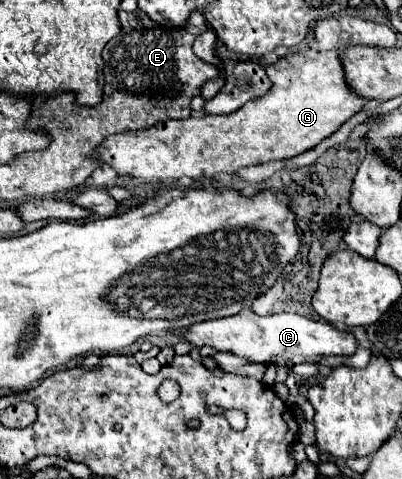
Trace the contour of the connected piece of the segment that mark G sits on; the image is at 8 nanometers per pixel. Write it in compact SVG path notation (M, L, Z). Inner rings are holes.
M301 49L297 53L281 57L277 63L267 65L265 69L273 83L273 87L269 89L269 95L263 95L261 99L253 99L245 103L245 107L237 109L231 115L201 115L201 117L157 123L151 129L109 135L95 149L97 159L113 167L119 177L135 177L145 183L177 181L183 175L191 177L193 181L213 179L219 173L237 173L239 169L249 167L249 165L261 165L267 161L289 159L289 157L301 155L313 149L315 145L319 145L331 133L335 133L345 121L349 121L365 105L365 99L361 99L359 95L353 95L349 91L349 85L345 83L345 71L341 71L339 51Z

